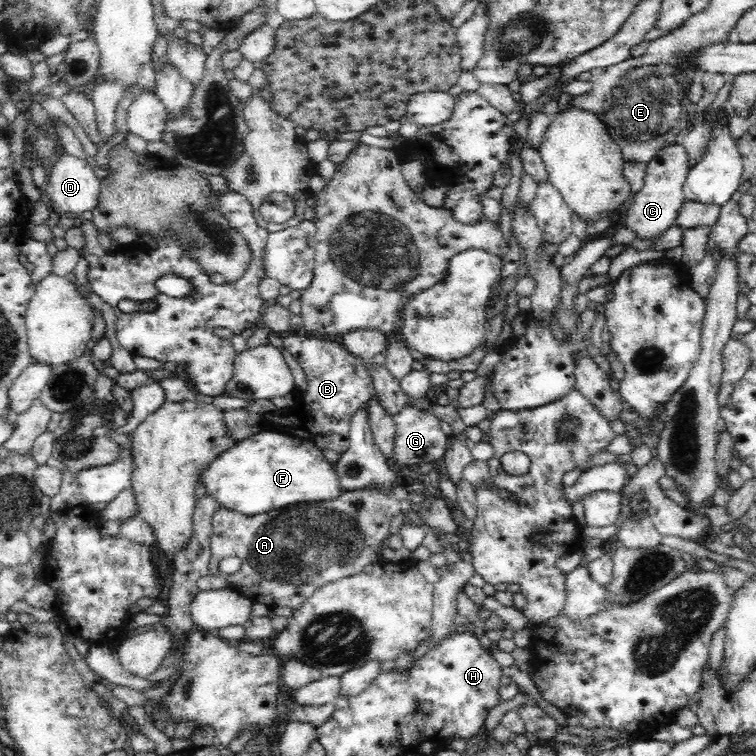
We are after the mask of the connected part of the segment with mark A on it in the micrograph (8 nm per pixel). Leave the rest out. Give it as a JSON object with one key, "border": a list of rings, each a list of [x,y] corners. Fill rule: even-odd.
{"border":[[[396,484],[390,492],[380,492],[375,488],[343,490],[338,498],[310,503],[308,508],[304,508],[302,503],[294,503],[252,516],[220,505],[212,518],[209,573],[221,577],[228,587],[234,588],[254,603],[262,602],[270,608],[288,606],[295,611],[306,597],[312,596],[323,584],[354,576],[362,572],[366,565],[380,561],[379,553],[383,550],[384,540],[390,534],[388,528],[394,516],[400,512],[408,514],[410,507],[415,507],[410,496],[407,486]],[[227,556],[238,556],[241,559],[241,568],[234,574],[223,574],[218,570],[218,563]]]}

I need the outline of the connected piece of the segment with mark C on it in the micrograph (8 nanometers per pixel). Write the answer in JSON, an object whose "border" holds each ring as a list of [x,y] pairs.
{"border":[[[680,142],[664,146],[650,162],[646,163],[646,177],[644,187],[636,193],[632,204],[626,210],[624,228],[636,234],[636,240],[651,240],[656,243],[664,232],[676,223],[678,212],[684,204],[683,186],[690,170],[688,151]]]}

